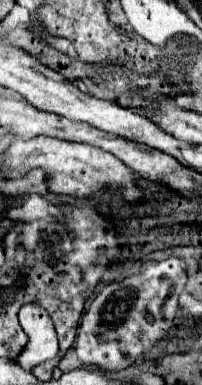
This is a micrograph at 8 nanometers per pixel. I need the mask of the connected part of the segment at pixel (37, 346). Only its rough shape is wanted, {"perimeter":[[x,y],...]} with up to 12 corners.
{"perimeter":[[23,305],[29,337],[17,359],[33,369],[59,353],[53,321],[41,305]]}

